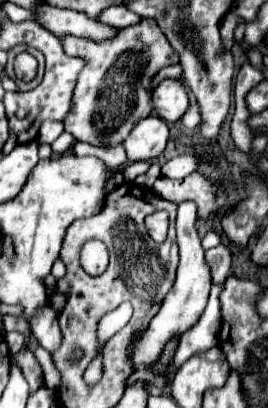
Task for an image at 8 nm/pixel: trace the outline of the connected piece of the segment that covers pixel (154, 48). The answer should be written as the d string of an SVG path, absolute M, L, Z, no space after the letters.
M147 18L135 26L123 28L119 36L109 42L75 40L75 36L67 36L63 46L69 56L83 56L87 60L77 80L65 130L73 134L75 140L89 142L93 146L121 144L129 136L131 128L151 114L151 96L145 92L151 76L155 76L161 68L179 62L177 52L173 52L155 20Z

